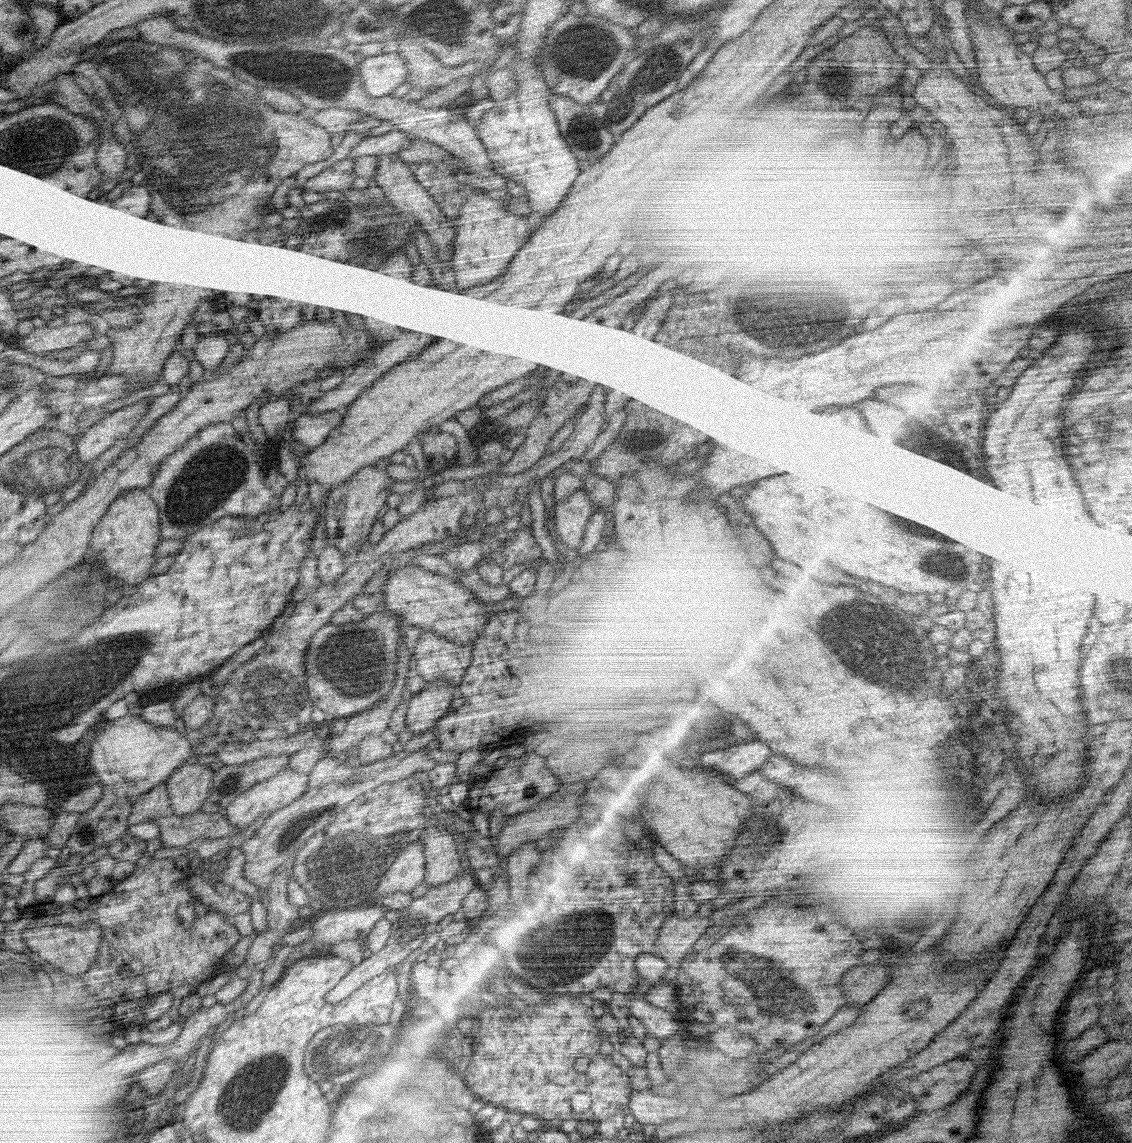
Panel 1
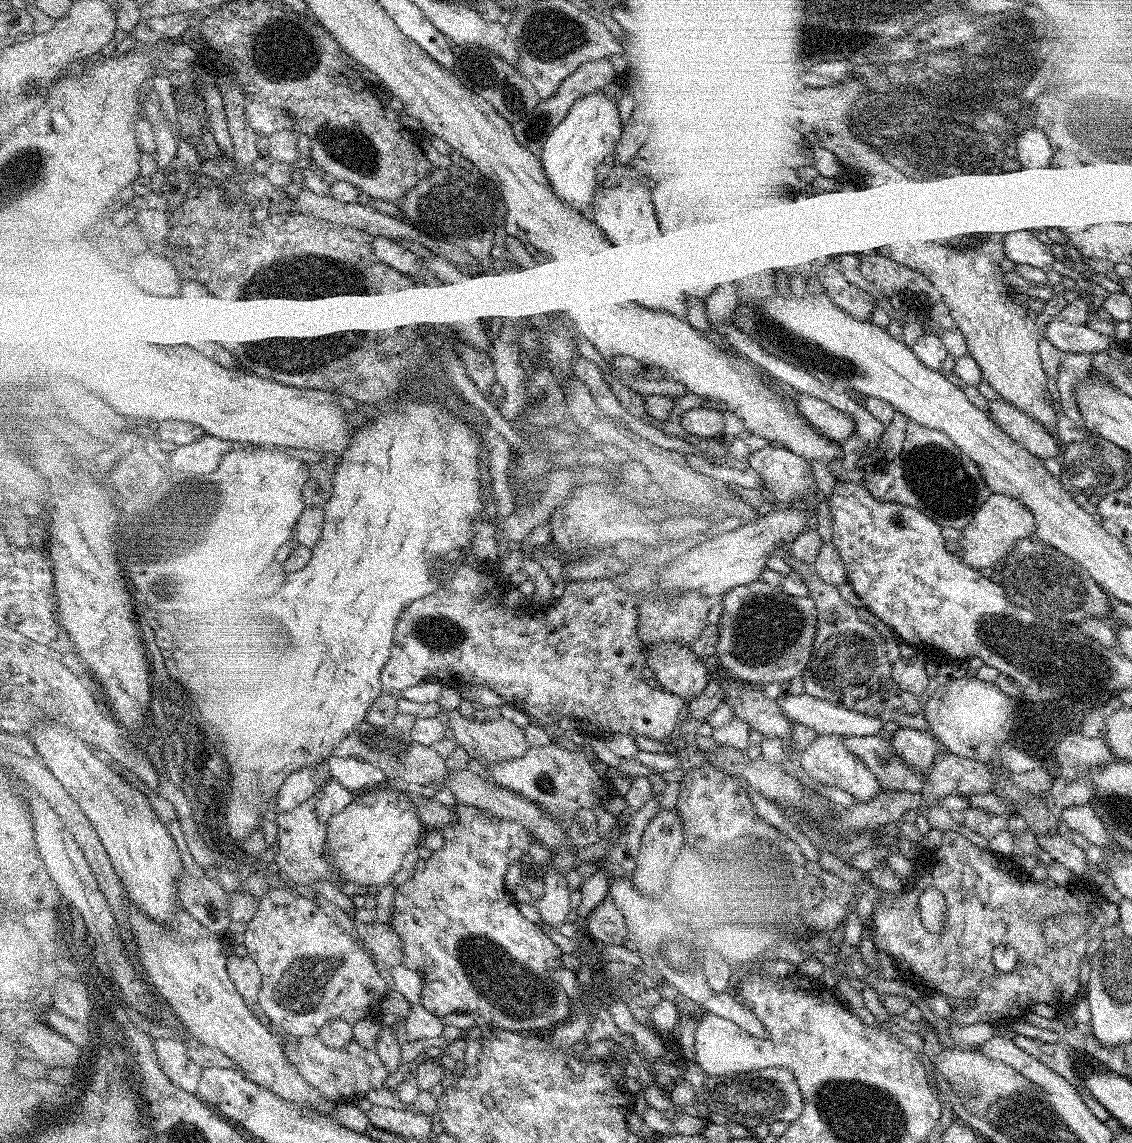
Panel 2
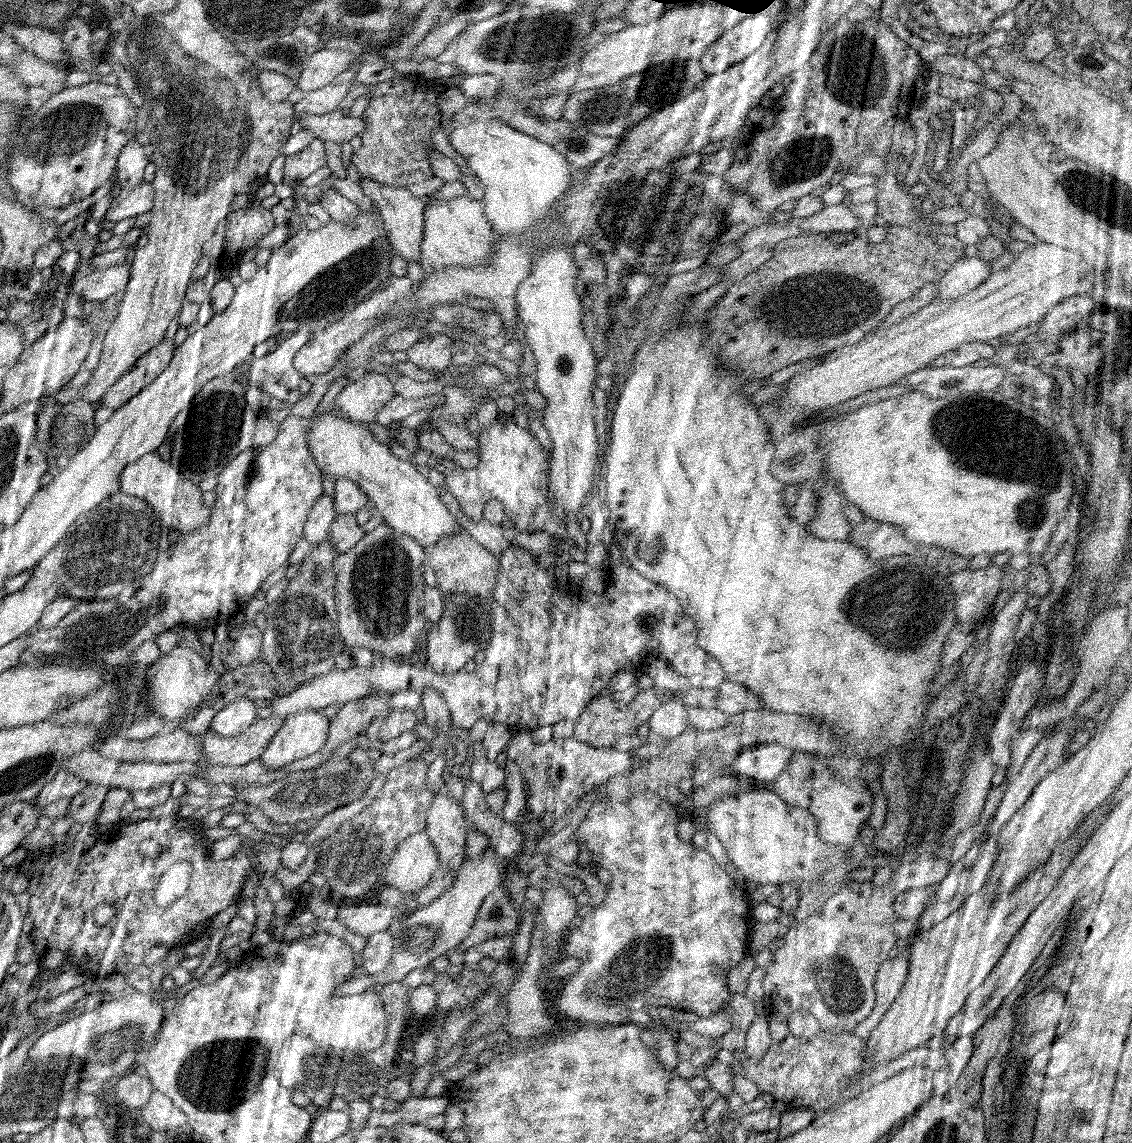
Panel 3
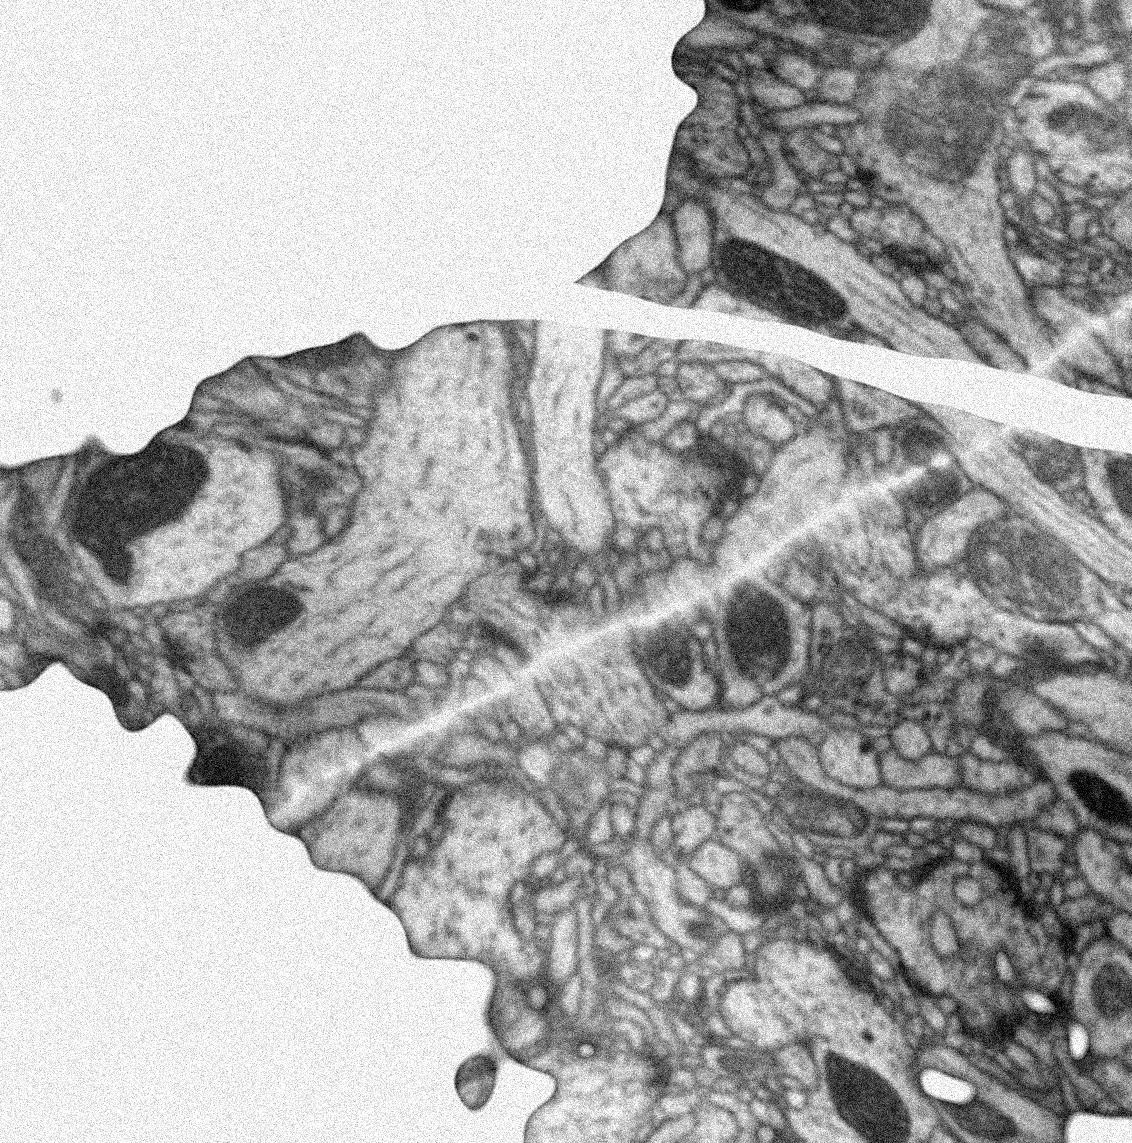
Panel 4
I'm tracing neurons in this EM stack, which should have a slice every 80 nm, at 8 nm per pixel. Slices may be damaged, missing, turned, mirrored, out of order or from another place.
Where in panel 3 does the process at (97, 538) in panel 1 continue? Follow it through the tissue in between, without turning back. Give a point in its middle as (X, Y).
(179, 503)

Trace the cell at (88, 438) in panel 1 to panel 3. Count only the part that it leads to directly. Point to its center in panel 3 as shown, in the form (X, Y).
(153, 364)

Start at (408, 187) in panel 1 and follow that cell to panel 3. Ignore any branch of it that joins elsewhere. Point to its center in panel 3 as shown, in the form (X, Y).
(400, 211)

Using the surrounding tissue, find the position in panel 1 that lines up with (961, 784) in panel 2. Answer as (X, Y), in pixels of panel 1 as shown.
(149, 816)

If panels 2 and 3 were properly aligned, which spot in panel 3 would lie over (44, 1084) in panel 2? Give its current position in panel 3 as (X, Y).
(1072, 1090)

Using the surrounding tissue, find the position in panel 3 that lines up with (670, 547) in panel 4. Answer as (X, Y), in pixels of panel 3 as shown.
(480, 517)

